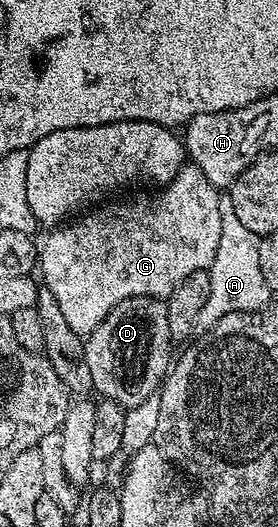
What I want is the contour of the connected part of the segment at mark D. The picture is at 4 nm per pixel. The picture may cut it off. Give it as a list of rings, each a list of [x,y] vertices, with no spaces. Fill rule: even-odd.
[[[132,297],[125,299],[123,303],[116,304],[96,325],[91,335],[85,336],[86,360],[88,361],[88,373],[92,373],[92,388],[103,399],[111,399],[119,403],[121,407],[135,407],[140,401],[148,401],[162,386],[172,366],[172,354],[170,355],[170,330],[168,329],[168,309],[162,299],[152,297]]]

